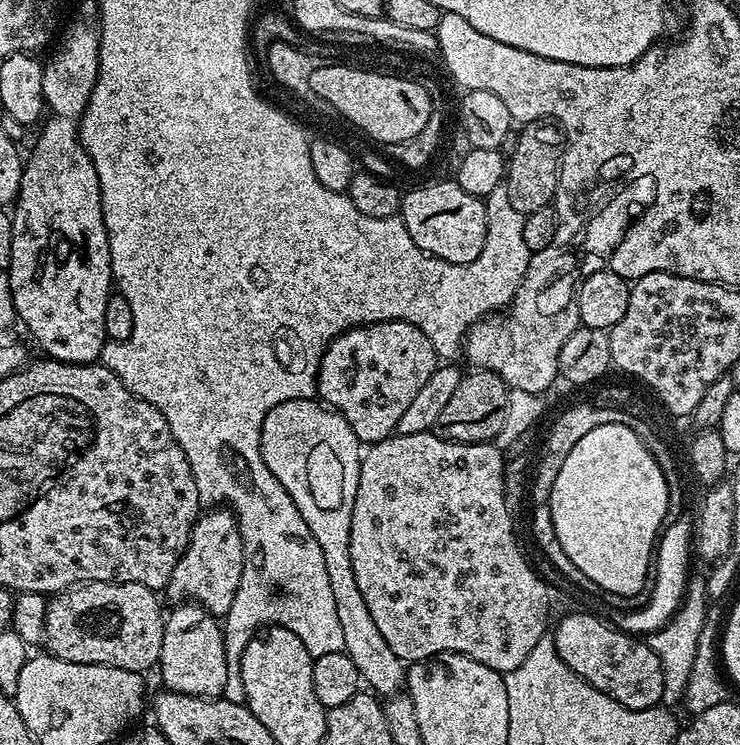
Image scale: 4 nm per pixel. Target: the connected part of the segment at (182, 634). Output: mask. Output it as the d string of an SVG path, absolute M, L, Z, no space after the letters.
M180 602L173 608L176 609L169 611L164 621L158 665L158 673L164 679L163 687L170 692L191 696L219 697L228 677L228 659L221 621L199 604Z

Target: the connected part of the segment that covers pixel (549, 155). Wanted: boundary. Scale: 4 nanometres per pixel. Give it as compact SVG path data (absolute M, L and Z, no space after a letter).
M547 119L533 120L519 129L514 150L506 160L506 187L510 206L524 217L534 210L549 207L555 201L564 141L560 125Z

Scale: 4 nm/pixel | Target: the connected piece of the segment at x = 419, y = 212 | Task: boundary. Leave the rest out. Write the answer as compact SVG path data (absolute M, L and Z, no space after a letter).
M455 179L436 180L433 184L405 191L398 215L404 221L406 230L410 230L414 246L426 254L437 256L439 260L451 264L469 264L478 258L478 254L482 254L482 246L486 246L488 205L481 197L466 194Z

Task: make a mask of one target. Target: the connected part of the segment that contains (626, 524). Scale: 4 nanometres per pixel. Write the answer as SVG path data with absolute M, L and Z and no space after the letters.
M631 423L598 426L598 430L590 430L590 434L586 434L586 438L578 438L573 450L567 455L566 462L563 463L562 470L558 473L558 478L555 479L554 488L550 493L549 506L554 522L554 534L558 534L558 542L562 546L562 550L566 550L566 558L570 558L570 562L574 562L574 566L578 566L578 570L582 570L582 574L586 574L586 578L590 578L590 582L594 582L601 593L604 591L613 592L616 596L636 596L640 591L642 591L641 593L645 591L650 580L650 569L654 564L654 549L658 543L658 537L669 519L670 505L666 478L662 474L658 462L642 442L642 438L638 434L634 434Z

